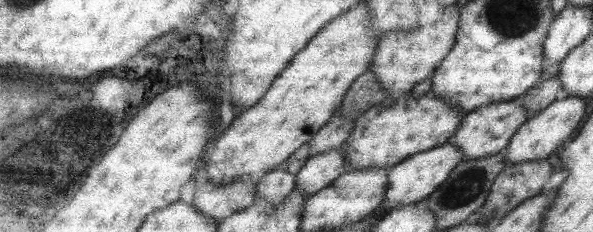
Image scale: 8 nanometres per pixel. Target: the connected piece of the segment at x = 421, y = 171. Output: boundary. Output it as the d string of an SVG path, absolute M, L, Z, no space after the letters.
M447 142L427 152L419 152L417 155L410 156L409 159L402 160L401 163L390 168L390 188L387 190L386 198L383 199L381 210L389 212L393 208L423 202L424 198L437 191L439 186L450 178L463 158L466 158L466 153L455 144Z

